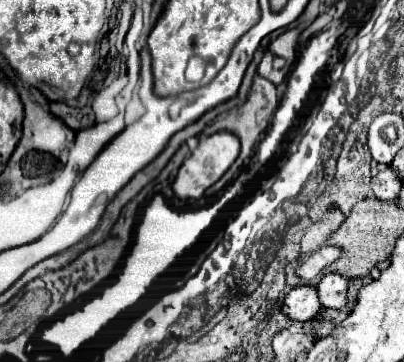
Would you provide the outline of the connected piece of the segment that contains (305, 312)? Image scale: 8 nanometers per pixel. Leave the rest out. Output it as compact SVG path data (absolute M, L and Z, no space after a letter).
M295 287L283 301L285 305L285 315L291 321L307 321L311 319L319 309L319 297L317 297L317 289L315 287Z

